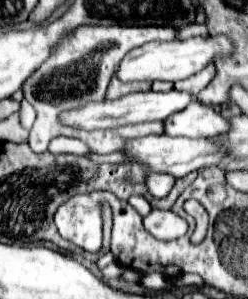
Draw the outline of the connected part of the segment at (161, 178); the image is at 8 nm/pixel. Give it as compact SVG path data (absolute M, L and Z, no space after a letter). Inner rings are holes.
M145 167L145 185L147 185L147 191L153 199L163 199L169 195L169 191L173 189L175 185L175 179L173 175L167 175L167 173L155 173L151 171L149 167Z

